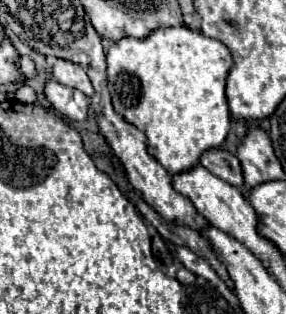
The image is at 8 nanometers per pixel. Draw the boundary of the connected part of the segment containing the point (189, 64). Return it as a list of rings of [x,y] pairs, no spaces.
[[[167,27],[153,31],[147,39],[125,37],[107,51],[107,85],[115,111],[139,131],[147,135],[151,155],[171,173],[179,175],[193,169],[199,157],[213,147],[219,147],[229,131],[231,115],[225,97],[225,79],[233,65],[229,49],[211,37],[205,37],[187,27]]]

